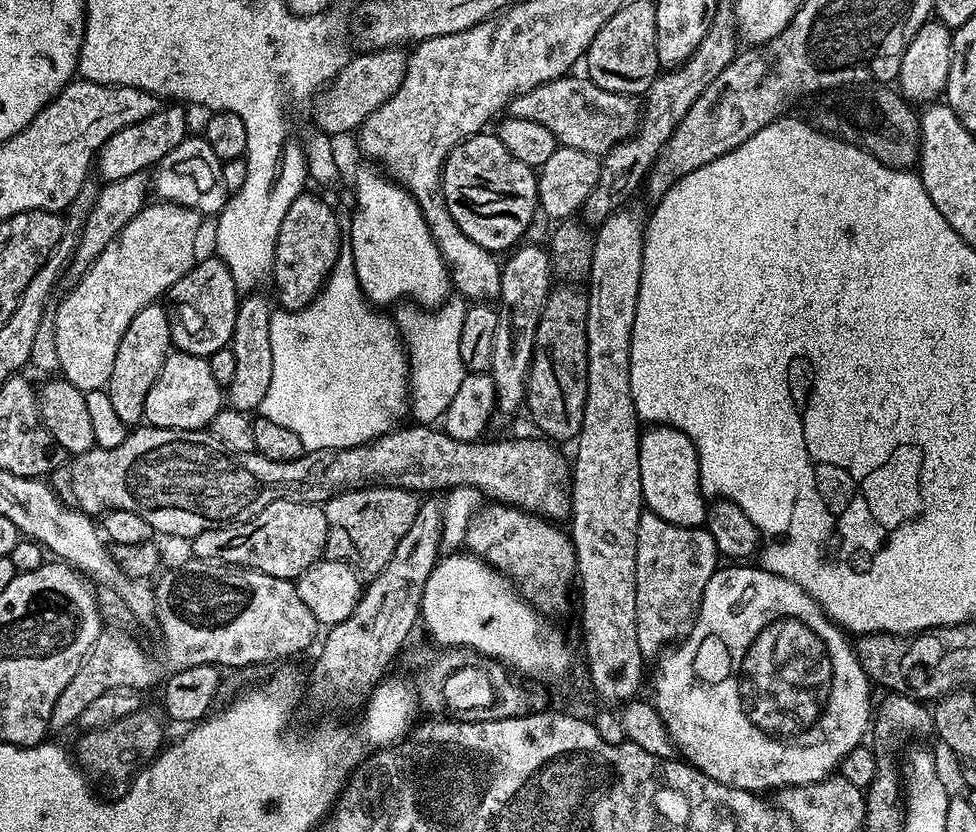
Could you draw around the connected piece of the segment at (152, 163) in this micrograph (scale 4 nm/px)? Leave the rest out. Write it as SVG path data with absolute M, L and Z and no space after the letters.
M161 106L154 114L150 114L150 118L142 118L142 122L134 122L111 136L100 147L94 161L95 171L100 171L101 181L129 178L132 174L155 169L156 163L166 158L166 154L170 154L170 150L174 150L174 146L181 144L189 135L188 116L183 110L180 106Z

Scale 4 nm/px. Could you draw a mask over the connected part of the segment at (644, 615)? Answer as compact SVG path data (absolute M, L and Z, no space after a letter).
M649 510L641 511L636 555L636 621L638 622L638 650L642 650L644 657L659 657L665 649L688 635L692 623L700 613L706 582L710 582L717 567L718 553L714 546L714 538L710 538L707 527L684 528L682 525L664 521L658 514Z

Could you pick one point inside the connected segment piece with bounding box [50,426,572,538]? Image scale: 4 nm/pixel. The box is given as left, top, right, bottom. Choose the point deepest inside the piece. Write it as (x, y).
(182, 482)

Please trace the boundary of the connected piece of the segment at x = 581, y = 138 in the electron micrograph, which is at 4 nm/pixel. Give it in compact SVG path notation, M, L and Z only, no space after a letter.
M576 75L560 76L556 80L534 86L534 90L514 97L508 103L506 112L514 118L530 118L530 122L546 126L546 130L554 134L557 145L586 150L600 156L635 132L642 112L633 97L602 90L602 86L593 80Z

